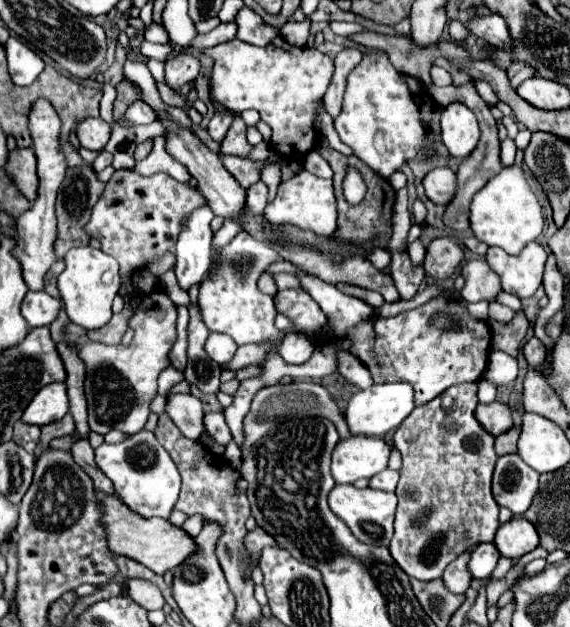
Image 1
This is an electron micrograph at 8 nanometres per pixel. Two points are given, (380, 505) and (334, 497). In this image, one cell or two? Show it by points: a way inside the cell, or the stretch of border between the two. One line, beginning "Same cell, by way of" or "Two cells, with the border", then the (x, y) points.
Same cell, by way of (380, 509)

